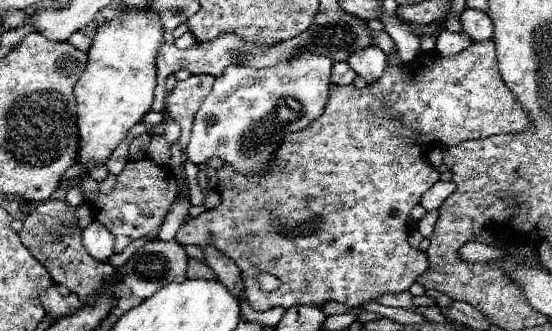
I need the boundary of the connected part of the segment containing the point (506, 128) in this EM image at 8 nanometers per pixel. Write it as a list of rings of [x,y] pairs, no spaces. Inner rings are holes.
[[[492,40],[474,42],[454,56],[422,52],[412,62],[404,62],[398,52],[392,52],[380,80],[364,88],[330,84],[324,114],[308,128],[288,134],[266,172],[242,174],[224,164],[218,170],[220,206],[186,222],[178,230],[176,242],[182,246],[212,244],[230,256],[242,270],[246,300],[256,312],[274,306],[322,306],[330,300],[360,308],[382,294],[408,290],[428,268],[426,254],[408,244],[410,214],[420,204],[420,196],[440,180],[440,172],[426,160],[428,148],[434,144],[450,148],[464,140],[518,134],[528,128],[532,128],[532,120],[506,88]],[[264,272],[280,280],[276,290],[260,290],[258,276]]]

